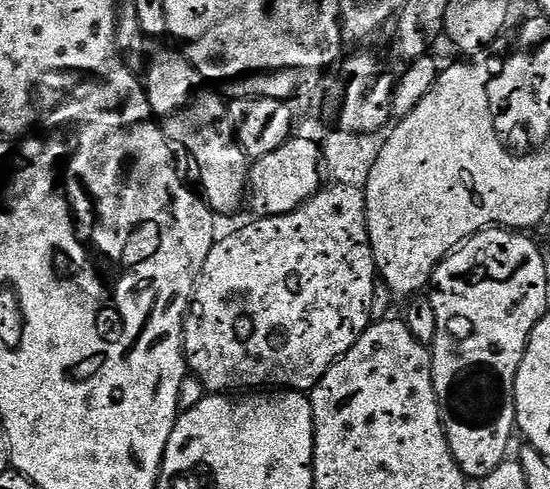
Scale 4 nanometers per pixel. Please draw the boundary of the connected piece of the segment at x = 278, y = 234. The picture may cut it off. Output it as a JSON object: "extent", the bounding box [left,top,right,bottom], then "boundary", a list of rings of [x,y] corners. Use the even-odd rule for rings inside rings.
{"extent":[184,184,376,392],"boundary":[[[326,184],[317,194],[313,194],[298,210],[271,218],[258,218],[231,234],[217,239],[214,247],[204,260],[198,282],[194,286],[194,296],[190,312],[186,316],[184,348],[189,373],[205,384],[210,392],[246,392],[251,388],[285,388],[288,390],[313,391],[319,380],[326,375],[338,359],[342,358],[356,344],[356,340],[372,325],[370,309],[374,306],[374,282],[376,271],[374,257],[366,223],[366,196],[363,187],[349,187],[347,184]]]}

